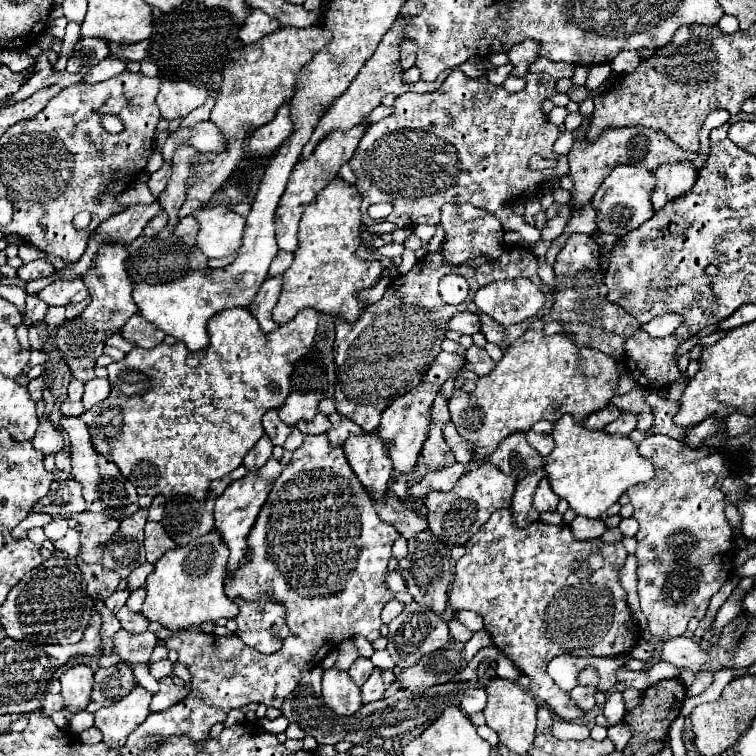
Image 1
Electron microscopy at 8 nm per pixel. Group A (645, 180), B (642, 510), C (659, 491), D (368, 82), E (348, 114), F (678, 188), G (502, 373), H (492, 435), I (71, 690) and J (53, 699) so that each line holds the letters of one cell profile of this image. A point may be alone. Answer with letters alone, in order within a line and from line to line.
A
B C
D E
F
G H
I
J

